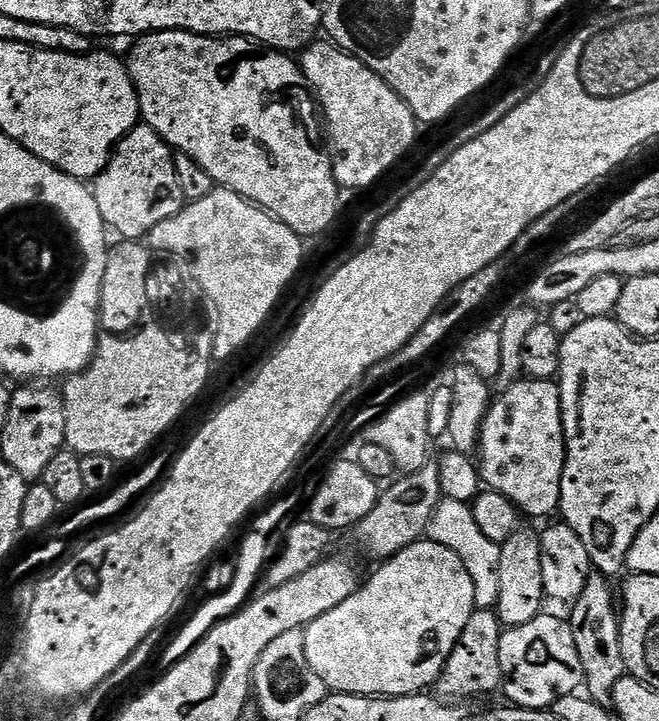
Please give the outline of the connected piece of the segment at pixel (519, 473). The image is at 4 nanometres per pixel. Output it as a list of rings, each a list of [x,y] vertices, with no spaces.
[[[521,378],[493,399],[480,431],[478,471],[491,491],[510,498],[525,517],[548,516],[560,507],[565,451],[559,383]]]

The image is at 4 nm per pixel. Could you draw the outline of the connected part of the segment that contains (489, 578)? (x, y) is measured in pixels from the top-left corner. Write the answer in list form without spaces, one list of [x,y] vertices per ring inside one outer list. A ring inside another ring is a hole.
[[[441,499],[430,518],[426,536],[427,539],[454,550],[454,554],[458,554],[458,558],[462,558],[462,566],[466,566],[466,571],[474,582],[474,602],[477,609],[495,609],[498,602],[500,545],[490,542],[490,538],[486,538],[486,534],[482,534],[482,530],[478,530],[478,522],[474,522],[471,507],[462,502]]]

